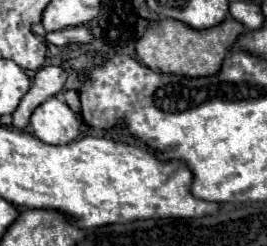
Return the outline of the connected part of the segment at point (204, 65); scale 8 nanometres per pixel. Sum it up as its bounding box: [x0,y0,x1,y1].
[137,17,245,77]

